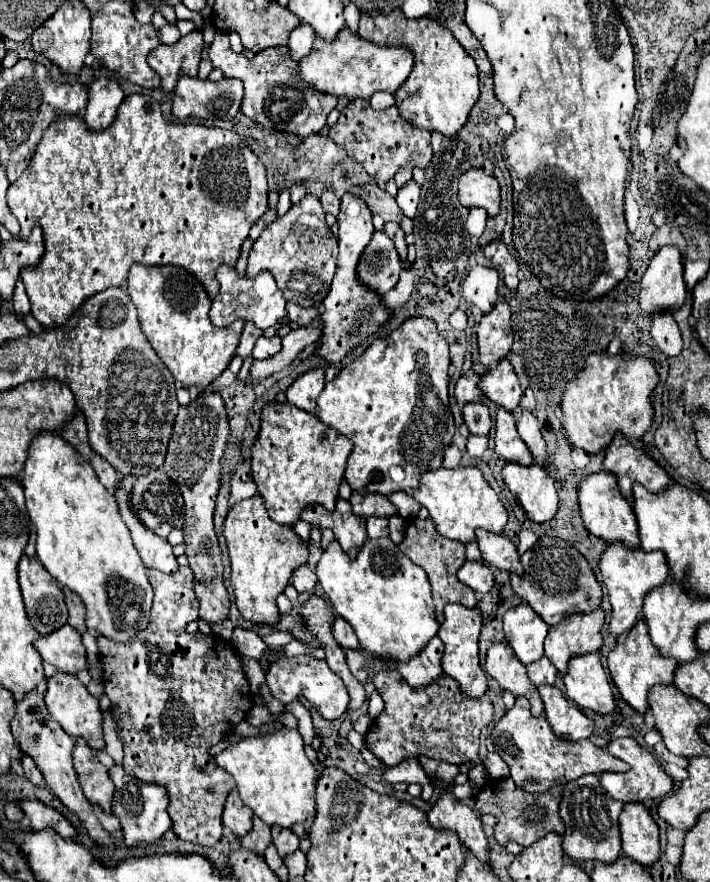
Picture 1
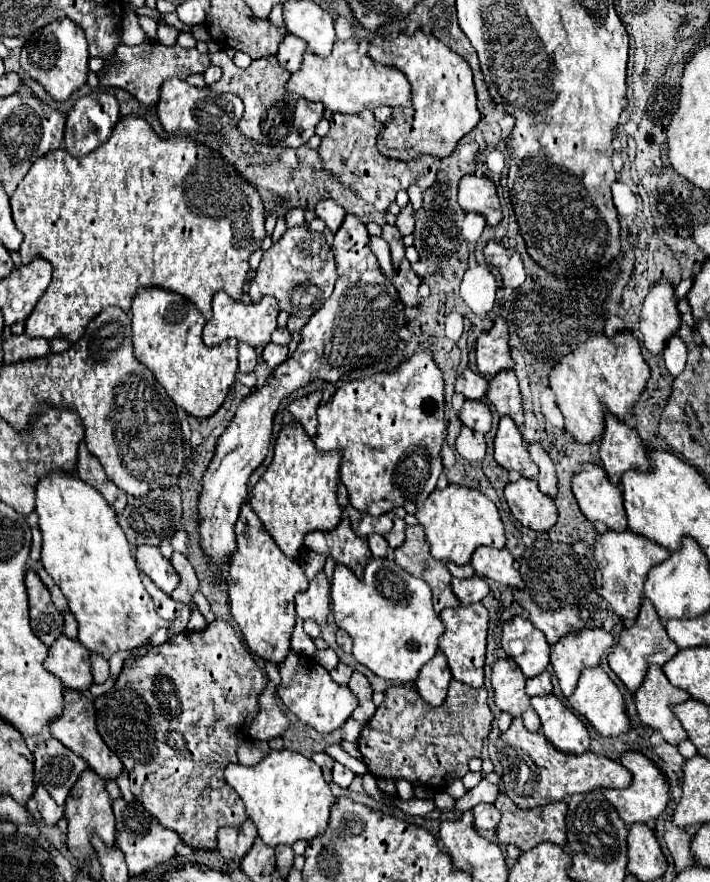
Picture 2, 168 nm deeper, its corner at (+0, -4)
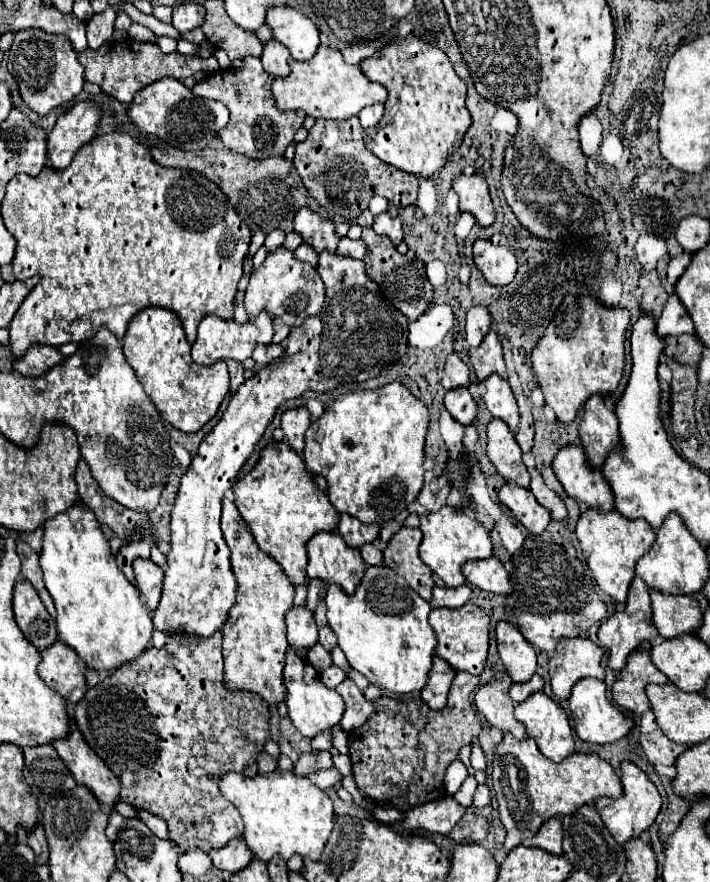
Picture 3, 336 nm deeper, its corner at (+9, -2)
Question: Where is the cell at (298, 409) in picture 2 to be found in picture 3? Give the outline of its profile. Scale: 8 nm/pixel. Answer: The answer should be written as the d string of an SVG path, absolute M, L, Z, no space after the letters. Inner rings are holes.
M300 407L300 409L288 409L284 411L282 415L282 431L284 431L284 437L288 441L288 445L296 451L296 453L302 453L304 449L304 433L310 425L310 413L306 407Z

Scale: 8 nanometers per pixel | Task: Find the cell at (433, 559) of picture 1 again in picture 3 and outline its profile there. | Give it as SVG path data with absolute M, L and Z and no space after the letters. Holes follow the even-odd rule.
M402 527L384 549L384 565L402 575L408 585L426 601L432 599L432 571L418 557L418 547L422 541L422 531L412 527Z

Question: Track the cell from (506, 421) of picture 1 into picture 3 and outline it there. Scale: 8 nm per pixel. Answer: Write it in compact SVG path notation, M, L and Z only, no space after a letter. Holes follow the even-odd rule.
M492 419L488 425L488 457L506 481L526 487L530 485L530 475L522 463L520 445L504 421Z

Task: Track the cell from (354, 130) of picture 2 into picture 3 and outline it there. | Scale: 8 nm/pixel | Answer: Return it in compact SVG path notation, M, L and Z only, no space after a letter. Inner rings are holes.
M358 117L346 121L322 121L308 131L308 137L296 145L294 167L306 185L306 191L330 215L340 215L346 221L358 219L368 209L374 195L388 199L396 207L408 207L418 197L418 177L402 173L374 157L364 145L364 129Z

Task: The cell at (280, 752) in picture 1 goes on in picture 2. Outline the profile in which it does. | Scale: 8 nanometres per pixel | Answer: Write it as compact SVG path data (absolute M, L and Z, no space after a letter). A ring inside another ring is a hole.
M289 749L269 751L255 767L231 763L225 769L225 781L245 803L249 819L257 825L259 837L269 845L293 845L297 839L311 841L321 835L329 821L329 809L335 797L323 779L321 767L301 753Z

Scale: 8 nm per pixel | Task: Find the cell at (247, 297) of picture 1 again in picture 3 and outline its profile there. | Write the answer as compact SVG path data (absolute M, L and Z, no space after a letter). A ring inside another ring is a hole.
M264 311L246 325L236 325L234 321L222 321L216 315L208 315L208 317L204 317L204 321L198 327L198 339L192 345L192 359L194 359L194 363L206 365L206 367L210 367L218 361L226 361L226 359L234 359L238 363L244 363L248 357L252 357L252 351L258 345L270 345L272 335L274 335L272 319Z

